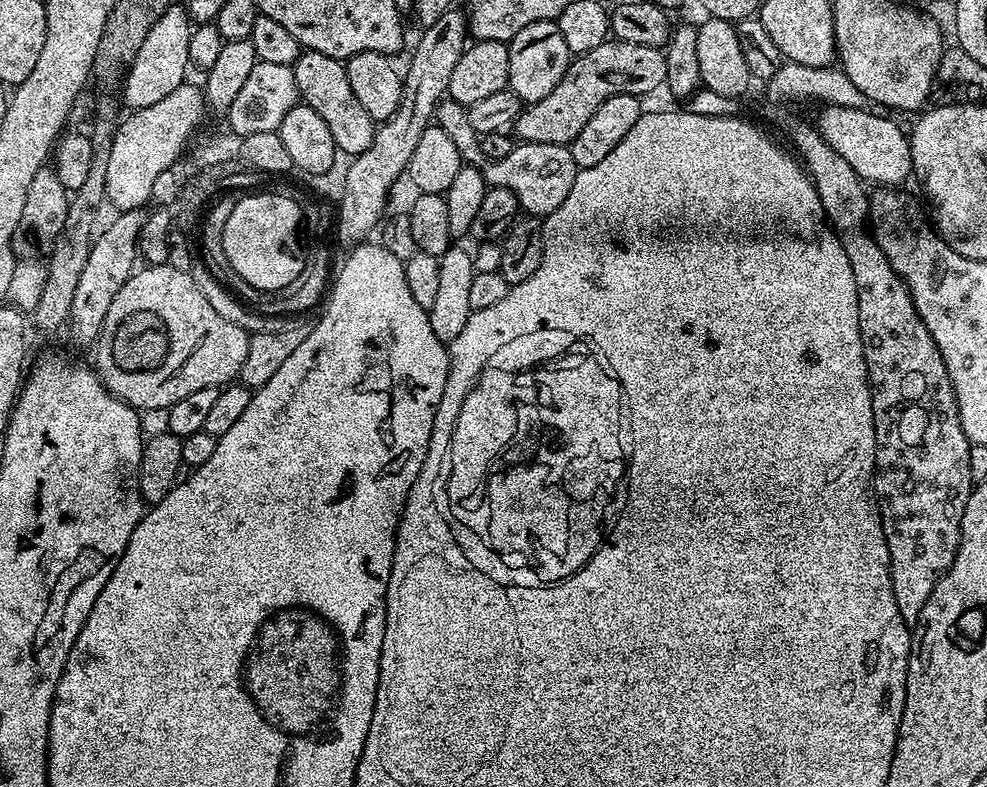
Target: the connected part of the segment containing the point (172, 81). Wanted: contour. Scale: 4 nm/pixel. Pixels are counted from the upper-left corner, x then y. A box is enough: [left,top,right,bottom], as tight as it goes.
[122,2,194,109]

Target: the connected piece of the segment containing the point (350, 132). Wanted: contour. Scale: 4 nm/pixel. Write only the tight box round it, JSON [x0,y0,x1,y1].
[292,50,378,158]

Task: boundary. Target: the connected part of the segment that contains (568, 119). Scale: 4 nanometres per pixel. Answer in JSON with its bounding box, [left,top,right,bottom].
[514,38,666,146]

